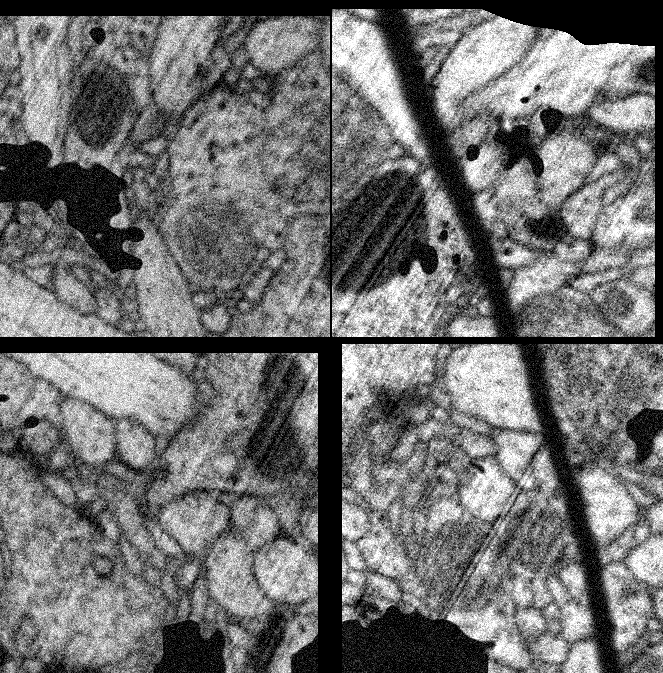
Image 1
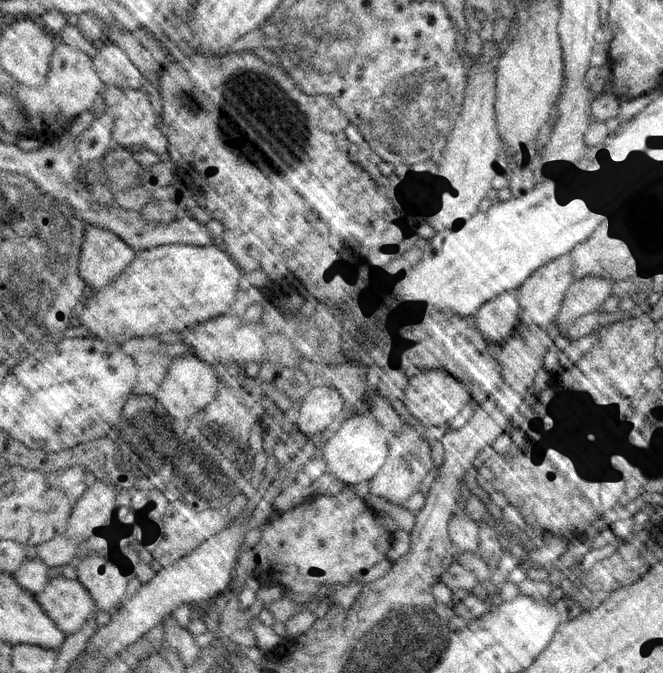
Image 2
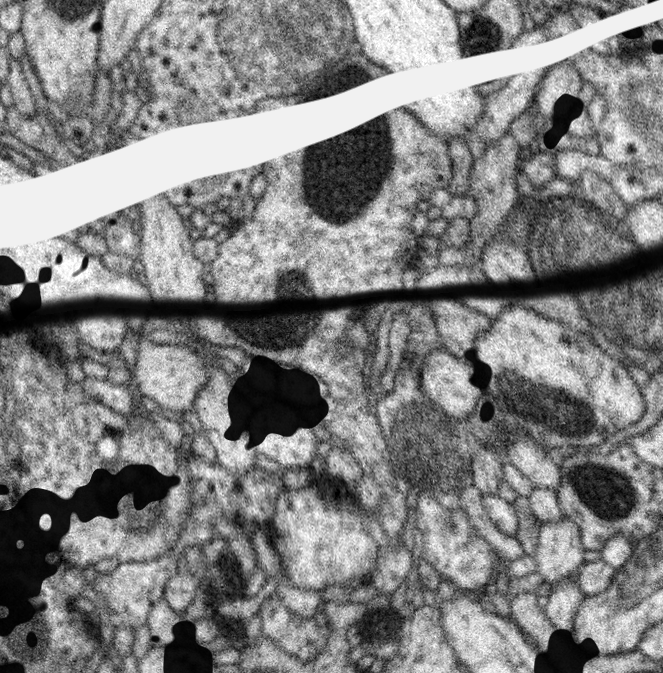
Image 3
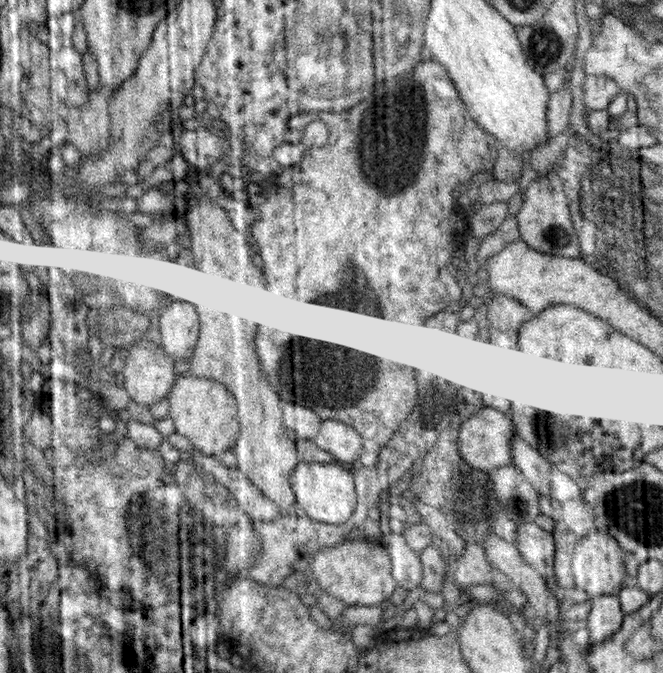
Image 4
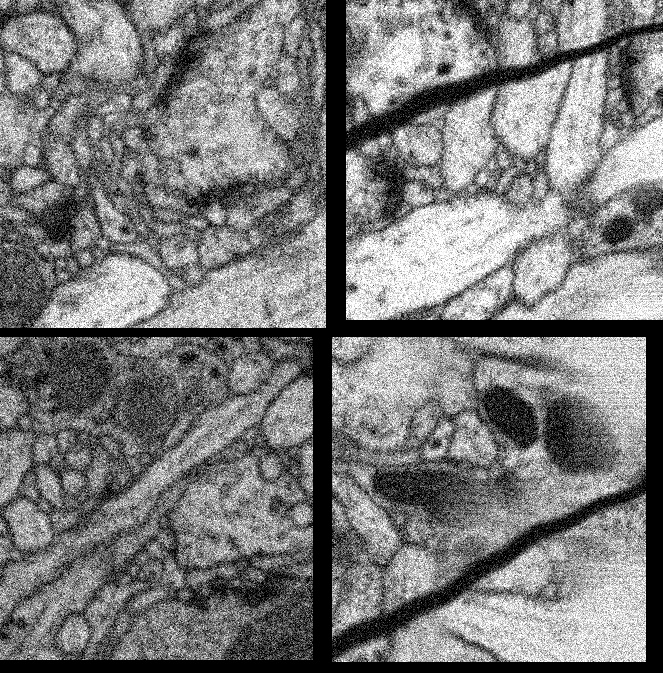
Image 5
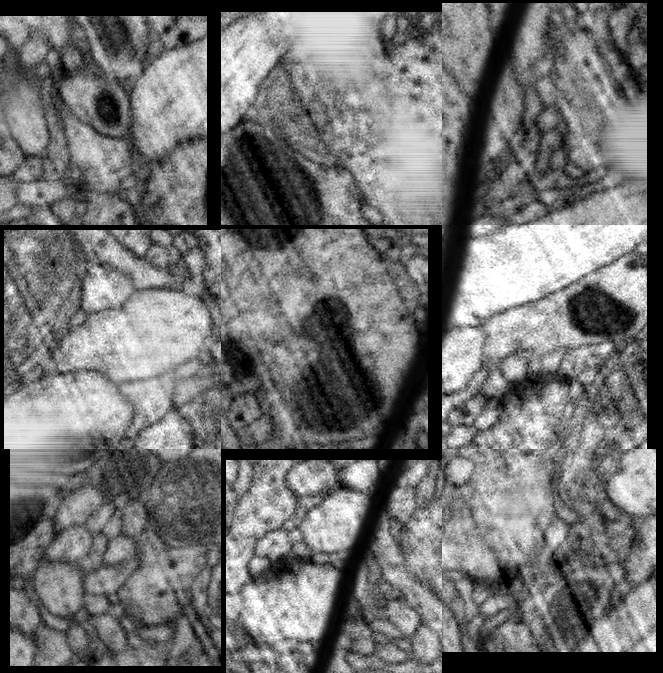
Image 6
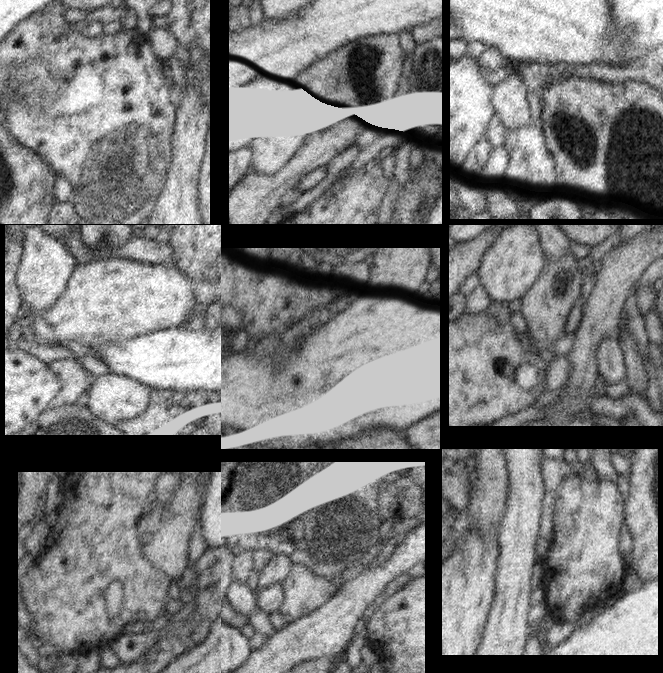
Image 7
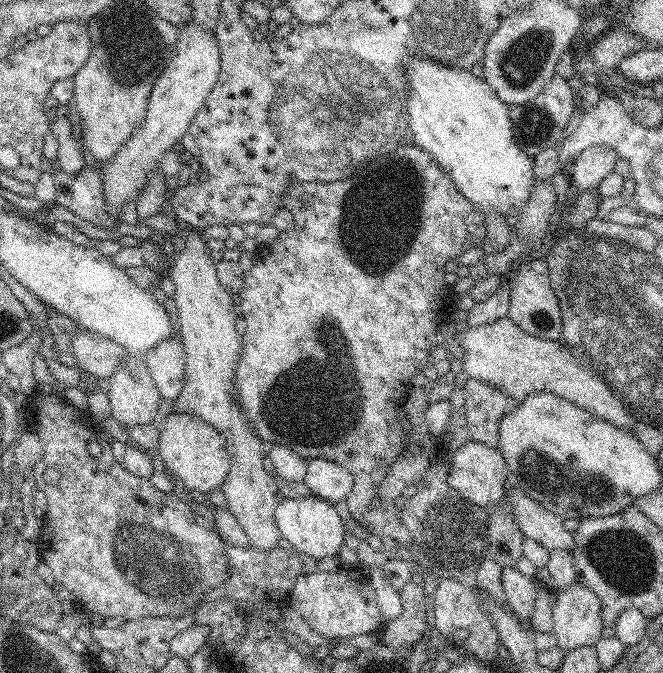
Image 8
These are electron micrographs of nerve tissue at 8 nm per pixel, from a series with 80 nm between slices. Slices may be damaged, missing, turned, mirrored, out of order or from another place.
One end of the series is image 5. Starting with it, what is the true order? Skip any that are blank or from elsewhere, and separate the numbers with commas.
5, 7, 2, 1, 6, 3, 8, 4

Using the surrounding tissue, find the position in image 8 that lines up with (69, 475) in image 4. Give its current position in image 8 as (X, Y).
(55, 492)

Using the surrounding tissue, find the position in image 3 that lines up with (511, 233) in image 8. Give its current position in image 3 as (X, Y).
(476, 178)

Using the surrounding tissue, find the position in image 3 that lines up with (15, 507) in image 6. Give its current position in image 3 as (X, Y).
(605, 482)

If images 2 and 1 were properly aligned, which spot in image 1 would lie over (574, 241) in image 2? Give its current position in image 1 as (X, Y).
(50, 379)

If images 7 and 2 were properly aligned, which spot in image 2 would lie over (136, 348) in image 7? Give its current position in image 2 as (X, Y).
(199, 330)

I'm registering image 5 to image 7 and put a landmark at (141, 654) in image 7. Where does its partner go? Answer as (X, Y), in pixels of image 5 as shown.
(251, 216)

